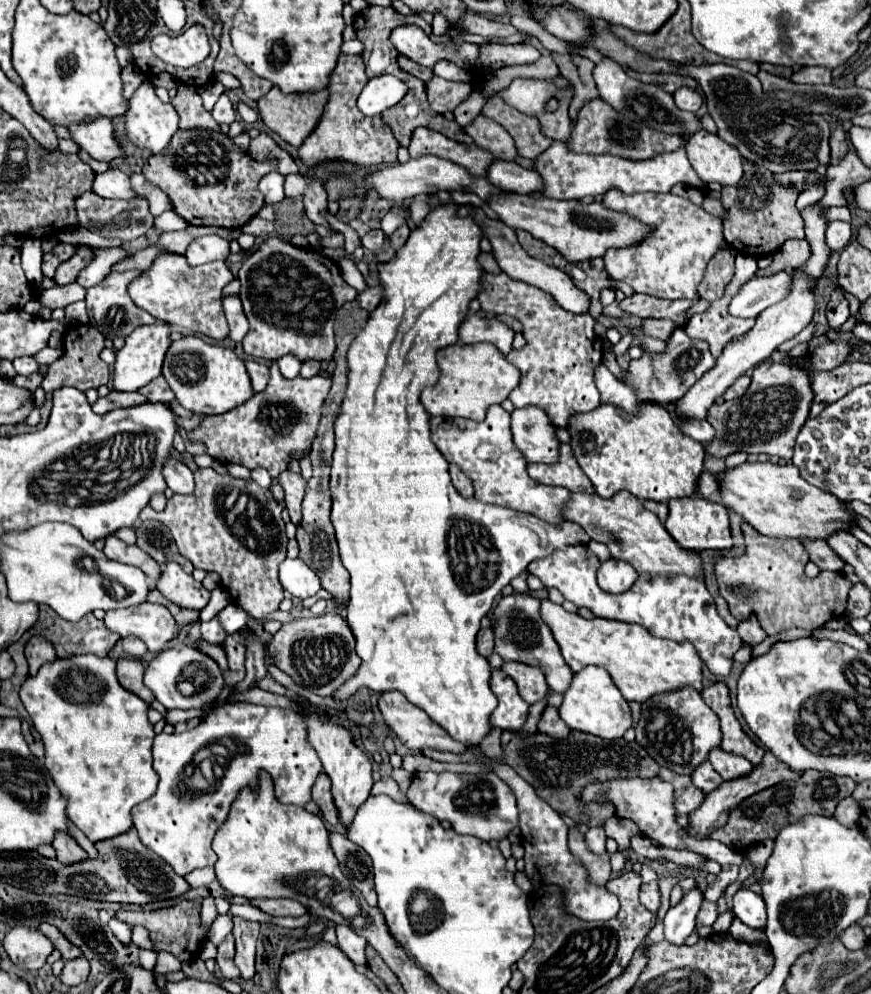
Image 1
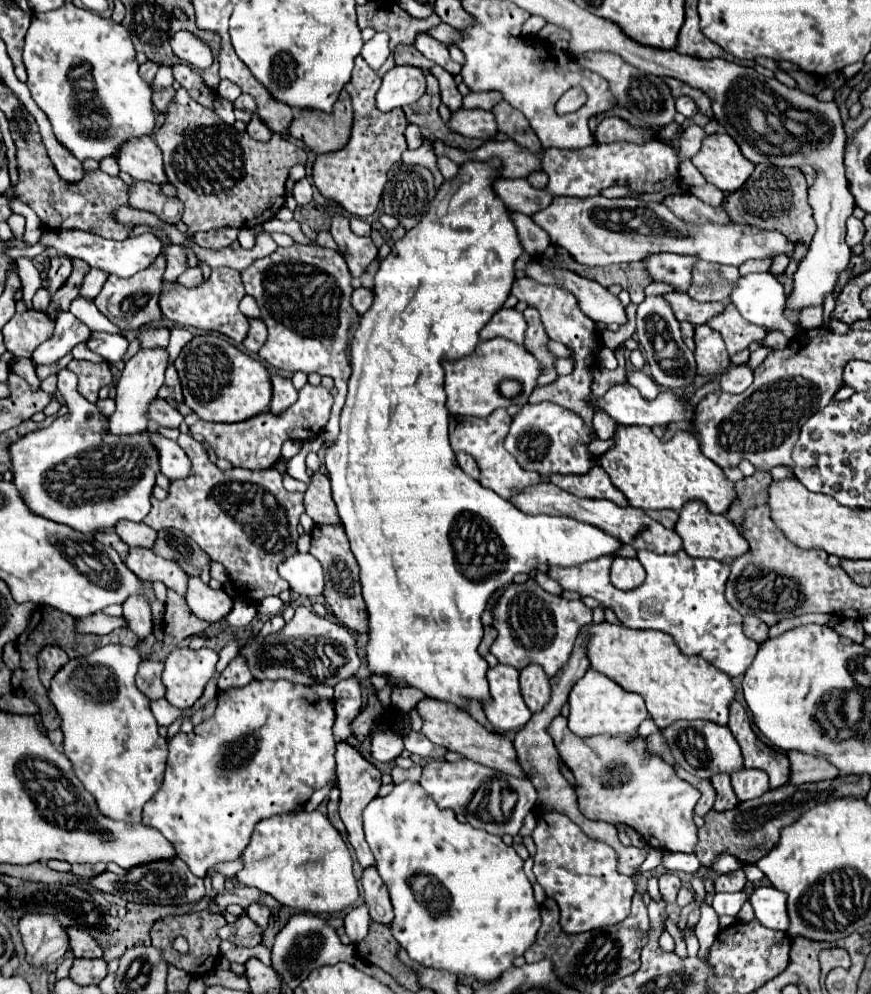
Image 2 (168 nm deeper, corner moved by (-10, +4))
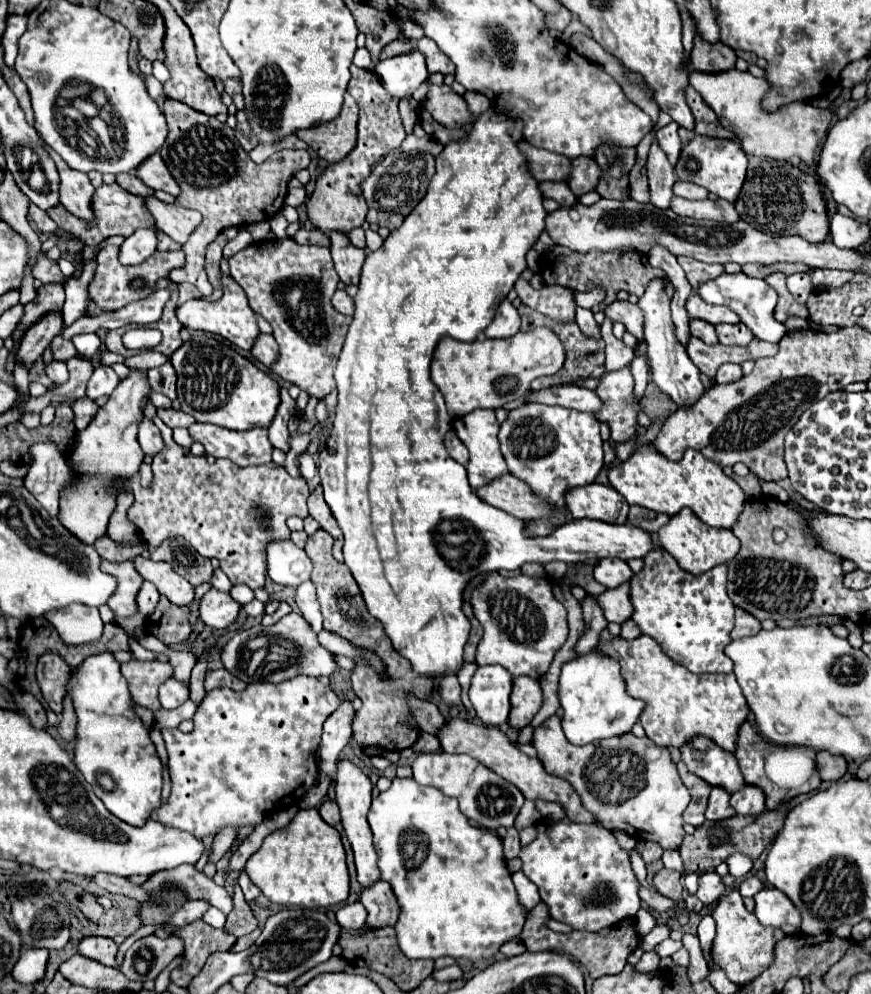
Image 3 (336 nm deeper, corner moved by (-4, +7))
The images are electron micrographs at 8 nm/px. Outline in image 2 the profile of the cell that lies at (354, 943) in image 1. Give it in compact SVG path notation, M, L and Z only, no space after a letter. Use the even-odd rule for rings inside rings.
M365 905L351 909L345 917L345 931L347 931L349 939L355 943L355 941L367 937L369 923L371 923L371 919L369 919L369 913L367 913Z

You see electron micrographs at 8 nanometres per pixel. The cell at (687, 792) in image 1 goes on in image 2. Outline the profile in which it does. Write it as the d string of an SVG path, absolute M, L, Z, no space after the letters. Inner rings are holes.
M675 767L675 771L677 771L677 775L679 775L681 779L685 779L687 783L691 783L695 789L701 791L701 799L699 799L699 803L695 805L695 815L705 817L707 811L711 811L711 807L713 807L713 803L715 803L715 789L713 789L711 781L699 779L699 777L687 773L687 771L681 769L681 767Z

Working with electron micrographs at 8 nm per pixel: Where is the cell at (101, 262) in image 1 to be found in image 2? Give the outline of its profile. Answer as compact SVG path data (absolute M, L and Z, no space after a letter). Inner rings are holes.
M65 229L45 231L41 237L41 243L47 247L53 247L61 255L67 255L71 259L81 259L81 261L89 263L89 267L97 267L107 273L115 273L119 277L131 277L131 275L139 273L141 269L147 269L155 261L155 257L161 253L161 247L163 247L161 241L153 233L129 237L127 241L107 241L107 239L101 239L91 233L65 231Z

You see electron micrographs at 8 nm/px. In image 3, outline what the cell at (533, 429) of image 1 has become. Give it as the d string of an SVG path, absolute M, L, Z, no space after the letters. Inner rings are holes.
M527 402L511 410L507 420L501 424L499 444L509 472L519 480L527 482L541 498L545 498L549 504L555 504L561 510L559 514L547 518L529 520L527 534L533 536L545 536L557 524L567 522L563 494L573 486L595 482L595 476L603 466L603 440L599 434L597 418L561 406Z

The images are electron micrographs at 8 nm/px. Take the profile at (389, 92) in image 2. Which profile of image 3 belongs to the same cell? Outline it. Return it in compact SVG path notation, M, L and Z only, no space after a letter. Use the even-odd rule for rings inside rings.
M413 50L411 54L401 54L389 60L381 60L375 66L375 74L381 78L385 90L399 100L411 96L429 76L425 58L417 50Z

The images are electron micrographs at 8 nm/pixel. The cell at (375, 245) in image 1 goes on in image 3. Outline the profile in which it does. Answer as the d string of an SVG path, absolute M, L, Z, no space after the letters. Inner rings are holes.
M329 232L331 238L331 256L335 270L345 284L359 284L361 268L365 262L365 250L353 246L349 238L341 232Z

